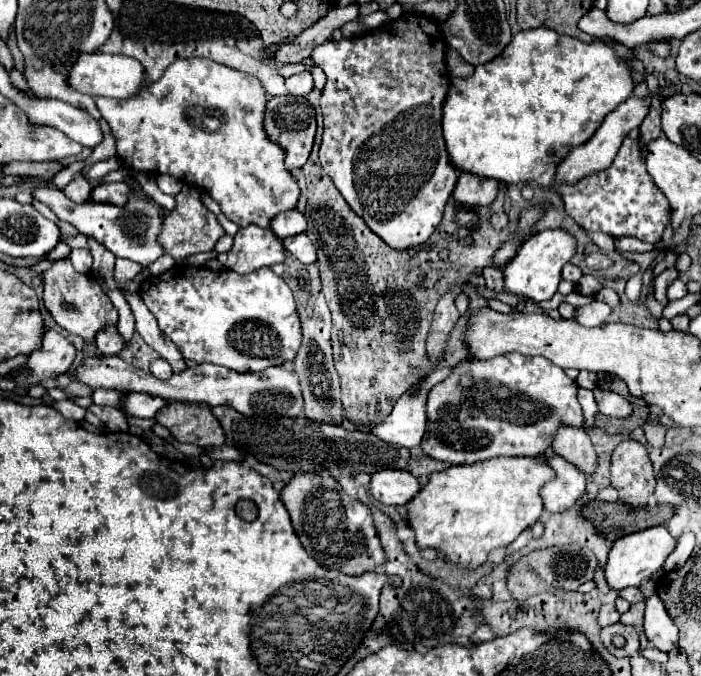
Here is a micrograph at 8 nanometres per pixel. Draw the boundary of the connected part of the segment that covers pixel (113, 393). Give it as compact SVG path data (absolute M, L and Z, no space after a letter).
M94 390L92 400L94 404L106 404L120 408L120 398L124 398L124 390Z

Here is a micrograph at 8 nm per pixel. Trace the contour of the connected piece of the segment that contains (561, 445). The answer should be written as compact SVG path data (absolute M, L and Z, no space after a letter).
M560 426L552 450L560 454L566 462L574 464L584 476L592 476L598 468L598 456L584 428Z

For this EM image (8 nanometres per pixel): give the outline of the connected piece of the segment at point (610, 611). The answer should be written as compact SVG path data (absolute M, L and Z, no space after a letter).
M602 606L602 610L600 610L600 626L604 628L604 626L610 626L610 624L616 624L620 620L620 614L618 614L618 610L614 608L614 606Z

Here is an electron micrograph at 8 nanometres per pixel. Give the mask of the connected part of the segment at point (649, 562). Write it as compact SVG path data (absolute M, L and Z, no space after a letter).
M654 526L636 534L626 534L618 538L608 554L606 562L606 582L612 590L624 590L628 586L640 586L646 578L650 578L658 568L662 568L666 556L674 550L676 540L668 534L664 526Z

